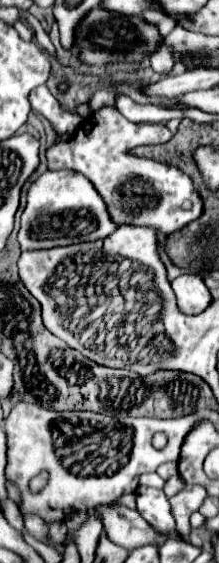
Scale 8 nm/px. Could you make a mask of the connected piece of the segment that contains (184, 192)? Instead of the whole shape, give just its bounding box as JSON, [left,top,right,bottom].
[47,105,203,235]

